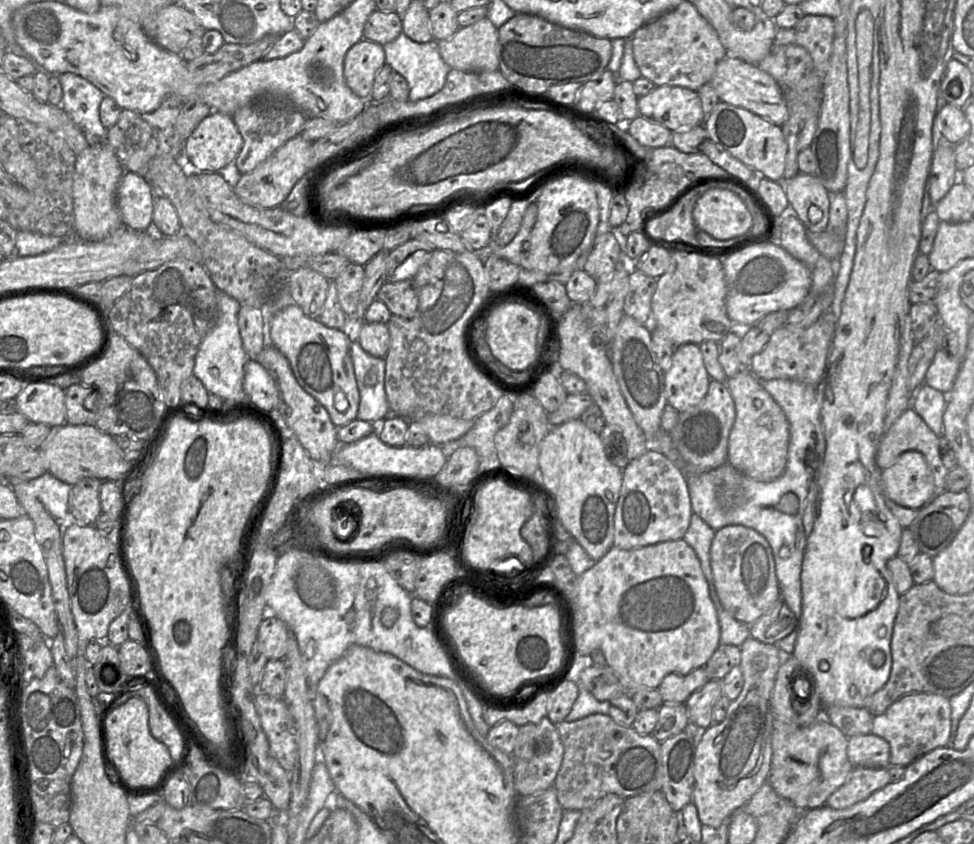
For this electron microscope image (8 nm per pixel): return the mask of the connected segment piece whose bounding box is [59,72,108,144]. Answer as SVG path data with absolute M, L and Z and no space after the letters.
M73 74L59 75L63 98L61 107L92 143L105 142L107 131L99 116L99 107L106 95L86 79Z

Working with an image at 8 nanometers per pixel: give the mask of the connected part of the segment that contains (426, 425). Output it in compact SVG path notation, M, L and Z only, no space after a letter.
M425 415L421 419L413 419L407 421L419 422L430 439L430 443L443 446L445 443L457 440L464 436L474 425L474 420L464 420L460 418L454 418L448 415Z

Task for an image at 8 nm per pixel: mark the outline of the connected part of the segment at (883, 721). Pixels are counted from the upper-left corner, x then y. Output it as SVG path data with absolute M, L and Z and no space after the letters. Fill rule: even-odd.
M914 692L902 696L883 714L874 716L872 731L890 745L890 766L907 767L920 756L939 748L949 747L951 706L949 699L937 694Z

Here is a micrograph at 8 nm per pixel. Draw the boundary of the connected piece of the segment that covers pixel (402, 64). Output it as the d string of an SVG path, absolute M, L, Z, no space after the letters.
M401 33L394 41L383 47L386 65L389 65L394 72L402 75L408 83L409 101L416 102L431 97L444 87L451 68L442 59L436 40L417 43Z

